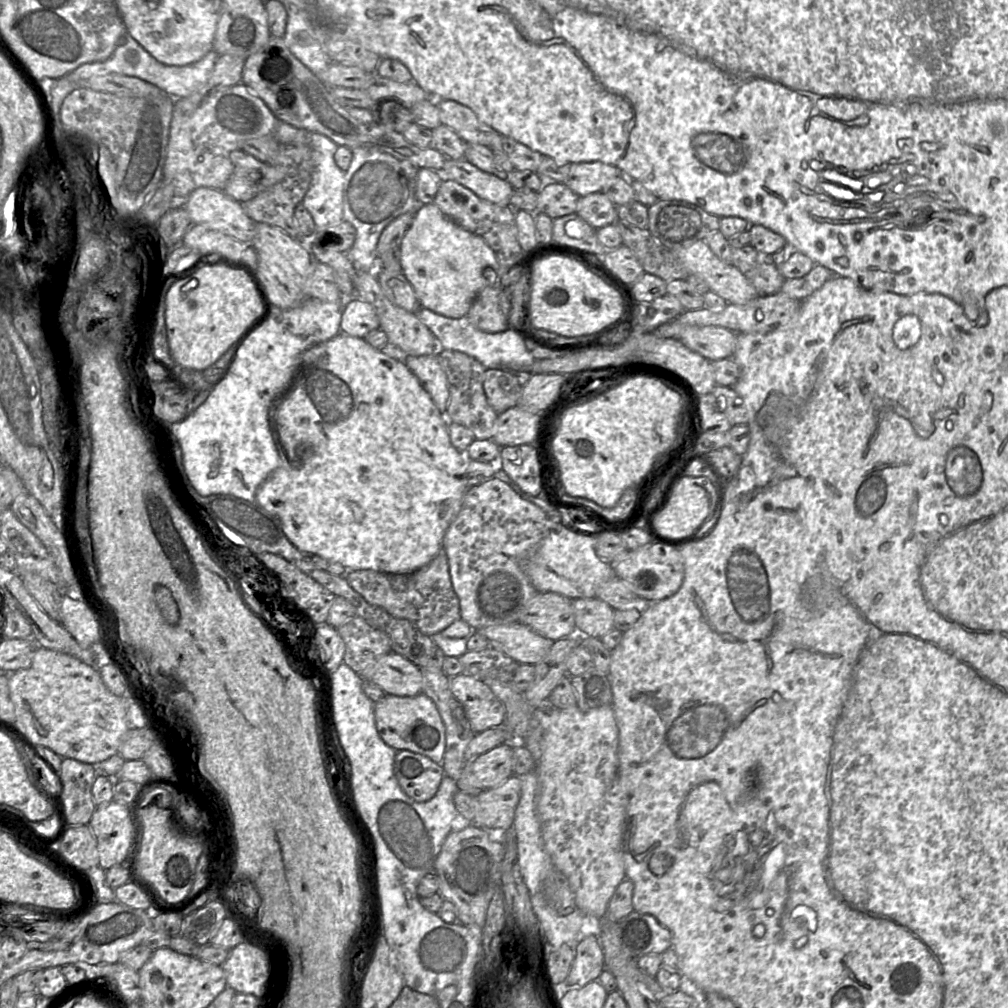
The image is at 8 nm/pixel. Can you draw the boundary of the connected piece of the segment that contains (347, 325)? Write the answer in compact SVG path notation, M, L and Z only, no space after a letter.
M357 297L344 300L341 333L364 338L377 329L380 329L380 319L370 303Z

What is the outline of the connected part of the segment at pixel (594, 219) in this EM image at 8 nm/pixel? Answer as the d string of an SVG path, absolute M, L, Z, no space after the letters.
M603 192L580 196L576 214L595 229L615 223L618 219L617 206Z

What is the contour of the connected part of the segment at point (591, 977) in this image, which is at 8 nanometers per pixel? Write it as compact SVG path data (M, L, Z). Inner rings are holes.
M587 936L575 944L575 958L566 982L569 985L583 987L597 981L605 969L602 946L597 936Z

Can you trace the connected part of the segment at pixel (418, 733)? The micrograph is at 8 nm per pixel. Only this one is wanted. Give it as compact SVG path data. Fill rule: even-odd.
M421 693L413 697L386 694L374 703L376 730L379 737L396 751L409 750L442 764L446 747L445 725L434 702Z

